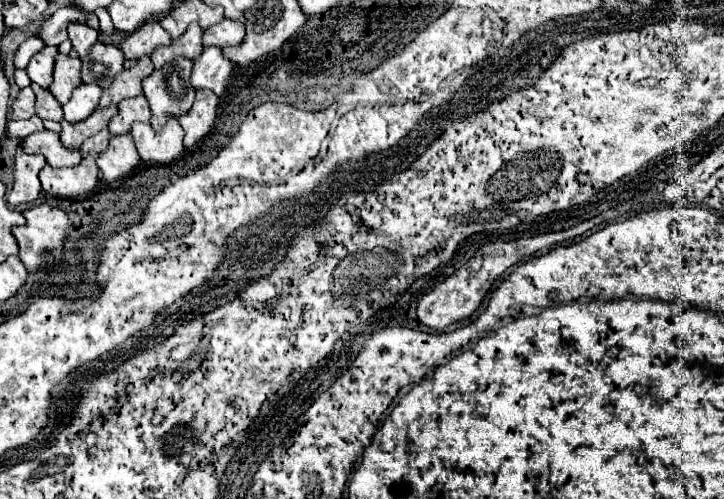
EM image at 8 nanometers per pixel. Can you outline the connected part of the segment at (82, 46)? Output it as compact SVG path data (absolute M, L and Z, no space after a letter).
M69 24L67 34L81 58L87 56L91 52L91 46L97 42L97 30L89 28L87 24Z

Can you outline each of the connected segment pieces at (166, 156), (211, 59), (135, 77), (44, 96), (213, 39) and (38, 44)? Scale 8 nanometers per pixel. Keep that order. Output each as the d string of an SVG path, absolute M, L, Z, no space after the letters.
M167 116L167 124L159 132L143 122L135 122L131 132L137 152L147 164L171 162L183 154L183 128L173 116Z
M203 48L199 58L193 60L191 84L193 88L207 88L221 96L227 88L231 70L231 60L227 60L219 48Z
M141 56L135 66L125 68L123 72L119 72L119 76L115 76L115 82L111 82L111 88L103 90L103 96L99 98L99 104L105 108L111 102L119 104L123 98L133 98L143 94L141 88L141 80L145 76L149 76L153 72L153 64L149 56Z
M31 84L33 92L35 92L35 114L43 120L63 120L63 110L61 110L61 104L55 100L55 96L45 90L45 88L39 88L37 84Z
M223 18L219 24L213 24L211 28L203 30L203 44L205 46L233 46L243 42L245 38L245 26L231 20L231 18Z
M27 38L19 48L17 48L17 52L15 52L15 68L25 68L27 64L29 64L29 58L35 54L35 52L39 52L41 48L43 48L45 44L41 42L41 40L37 40L37 38Z

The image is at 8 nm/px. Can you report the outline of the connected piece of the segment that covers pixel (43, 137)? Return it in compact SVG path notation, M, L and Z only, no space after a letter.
M41 130L35 134L29 134L23 138L23 150L27 154L43 154L47 162L55 168L61 166L73 166L81 162L79 152L71 152L71 148L65 148L55 132Z

